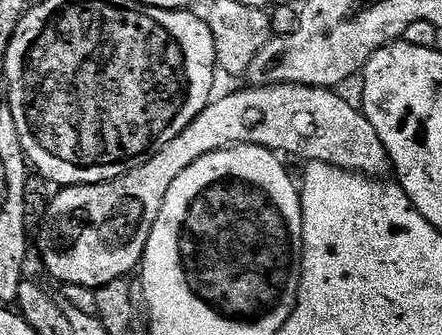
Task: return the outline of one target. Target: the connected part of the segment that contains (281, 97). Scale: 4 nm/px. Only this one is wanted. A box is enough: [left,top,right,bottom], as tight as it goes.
[36,84,391,290]

